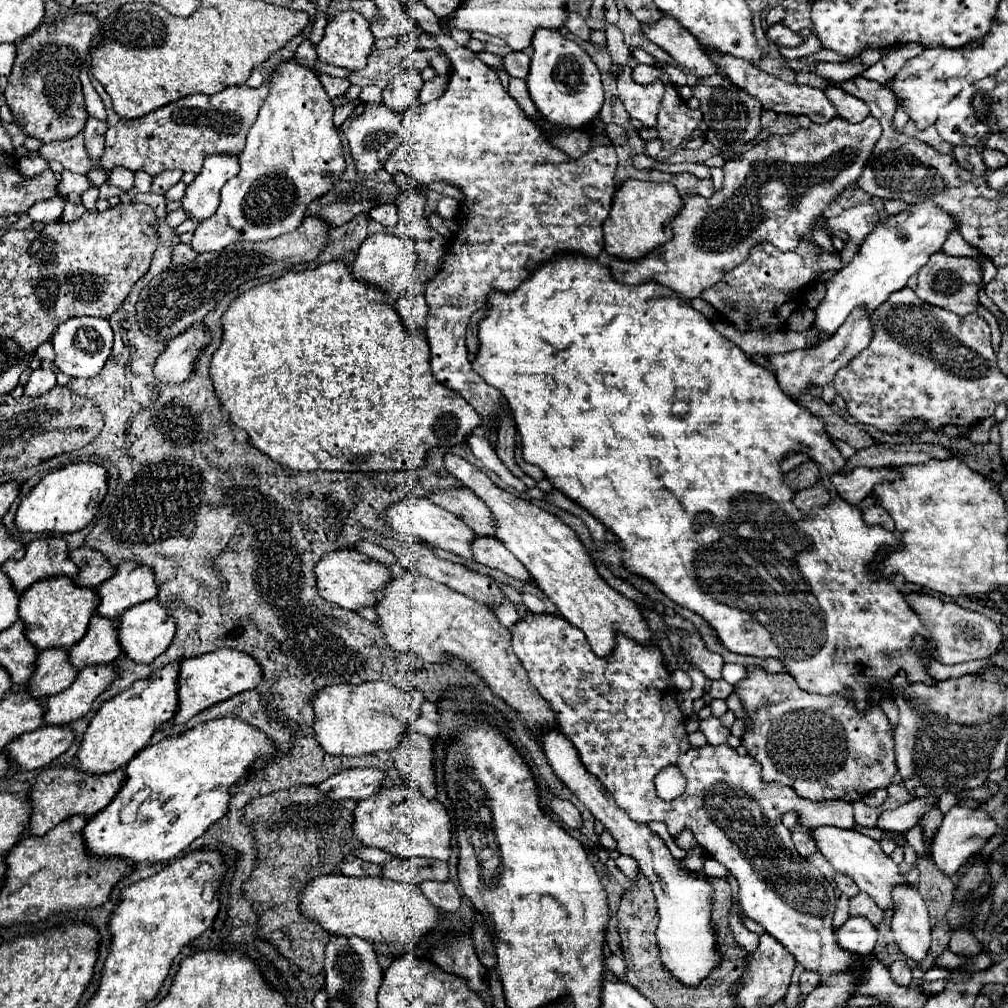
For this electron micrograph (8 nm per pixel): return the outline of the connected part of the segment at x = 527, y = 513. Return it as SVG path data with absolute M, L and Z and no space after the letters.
M445 453L445 467L461 481L461 485L469 487L485 501L493 515L495 537L525 565L537 587L555 603L559 615L585 633L595 655L607 657L615 645L615 633L619 631L639 643L649 643L653 639L639 607L605 583L597 573L589 551L569 525L541 507L499 489L479 467L453 453Z

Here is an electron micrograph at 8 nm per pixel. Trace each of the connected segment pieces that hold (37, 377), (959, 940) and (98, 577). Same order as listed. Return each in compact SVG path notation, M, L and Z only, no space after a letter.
M37 369L37 371L31 373L29 383L25 385L25 395L29 395L29 397L41 397L41 395L49 393L55 385L57 385L57 381L55 381L55 373L53 371Z
M955 931L951 935L951 943L949 943L949 949L961 957L975 957L979 955L983 949L979 947L979 941L975 941L975 937L971 937L969 933L963 933L963 931Z
M81 547L81 549L75 549L69 557L79 567L79 575L75 577L75 583L81 587L93 589L113 575L113 567L105 561L105 557L99 551Z

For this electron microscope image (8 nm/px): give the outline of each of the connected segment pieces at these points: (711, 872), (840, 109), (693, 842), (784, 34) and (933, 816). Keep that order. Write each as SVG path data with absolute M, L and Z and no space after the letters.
M707 857L707 859L705 859L703 873L709 875L709 877L727 877L727 875L729 875L729 871L727 871L721 863L717 863L713 857Z
M829 85L825 89L825 95L835 105L837 113L843 119L851 121L851 123L859 123L859 121L863 121L869 115L869 109L867 109L867 103L865 101L855 99L851 93L845 93L843 89L837 89L835 85Z
M683 829L683 833L677 833L677 837L675 837L673 841L675 841L675 845L677 845L679 849L683 849L683 851L691 851L693 847L699 845L697 839L693 837L693 833L691 833L689 829Z
M781 23L767 27L765 37L767 37L767 41L771 41L775 45L783 45L783 47L797 47L799 43L803 43L803 39L797 33L793 33L789 27L785 27Z
M937 807L931 809L927 815L923 815L923 819L921 819L921 825L923 825L925 837L927 837L927 849L925 849L925 853L929 853L931 837L937 833L937 829L939 829L939 825L941 825L941 819L943 819L943 813L941 813Z

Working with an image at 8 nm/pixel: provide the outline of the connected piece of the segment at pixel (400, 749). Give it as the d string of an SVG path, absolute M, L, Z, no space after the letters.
M411 729L403 735L403 741L389 751L389 757L399 775L417 787L427 799L435 797L435 775L431 769L433 753L431 739Z

